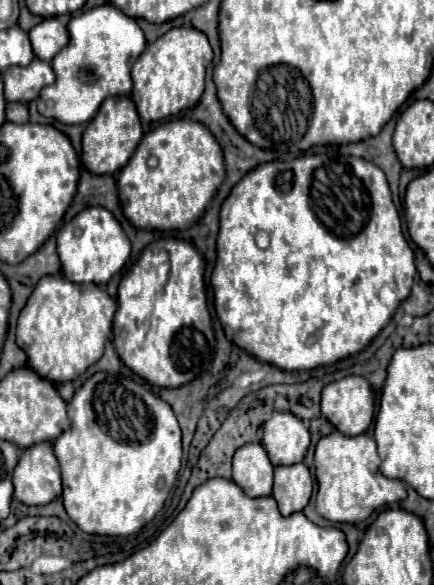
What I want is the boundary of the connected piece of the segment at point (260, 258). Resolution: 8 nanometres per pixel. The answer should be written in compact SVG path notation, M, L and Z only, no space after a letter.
M304 154L292 162L266 162L260 168L248 172L230 192L220 210L220 232L216 240L216 266L212 272L214 288L214 308L226 332L226 338L250 352L260 362L274 364L282 370L312 370L318 366L334 364L344 360L370 344L370 340L390 322L394 310L410 296L412 282L416 276L414 254L402 234L402 222L390 196L390 188L384 172L368 160L362 158L332 158L326 154Z

